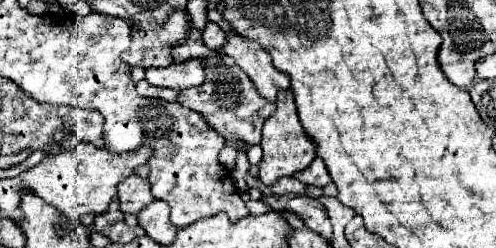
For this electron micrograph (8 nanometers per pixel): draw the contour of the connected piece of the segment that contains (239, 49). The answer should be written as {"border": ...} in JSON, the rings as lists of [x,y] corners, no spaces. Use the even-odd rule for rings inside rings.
{"border":[[[226,31],[226,47],[222,47],[222,53],[230,55],[248,73],[262,97],[274,101],[280,89],[290,89],[288,75],[272,65],[270,55],[258,43]]]}

